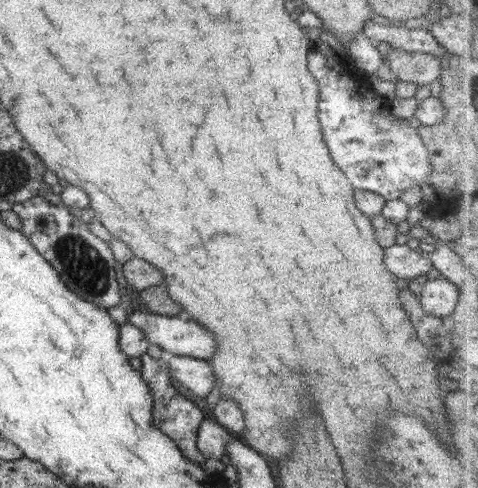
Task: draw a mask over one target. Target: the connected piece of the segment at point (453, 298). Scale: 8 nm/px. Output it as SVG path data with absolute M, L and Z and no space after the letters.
M435 274L422 286L420 302L423 311L447 321L458 302L458 287Z

